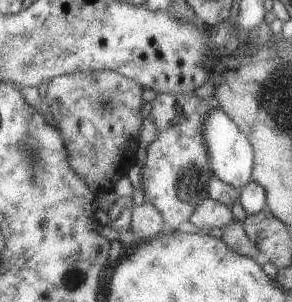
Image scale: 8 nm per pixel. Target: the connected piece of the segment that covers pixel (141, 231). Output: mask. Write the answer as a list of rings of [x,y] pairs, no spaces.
[[[152,203],[132,204],[131,230],[138,239],[149,240],[168,230],[165,216]]]

